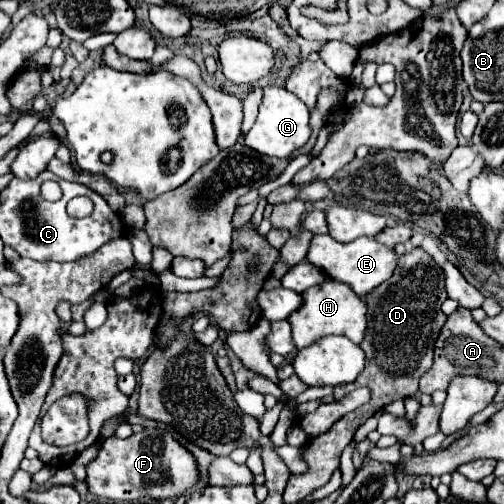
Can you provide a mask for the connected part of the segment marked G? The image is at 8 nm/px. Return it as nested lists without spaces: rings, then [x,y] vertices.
[[[267,86],[263,104],[259,108],[257,122],[253,128],[243,136],[245,144],[261,154],[267,156],[277,156],[277,158],[287,158],[295,150],[303,148],[311,136],[311,126],[309,126],[309,108],[289,90],[277,88],[277,86]]]

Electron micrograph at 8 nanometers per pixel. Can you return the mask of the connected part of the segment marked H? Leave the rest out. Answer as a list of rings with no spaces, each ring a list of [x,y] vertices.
[[[327,280],[303,292],[303,306],[289,318],[289,322],[293,326],[293,340],[299,350],[331,334],[341,334],[355,344],[361,344],[367,330],[367,302],[359,298],[347,284]]]

